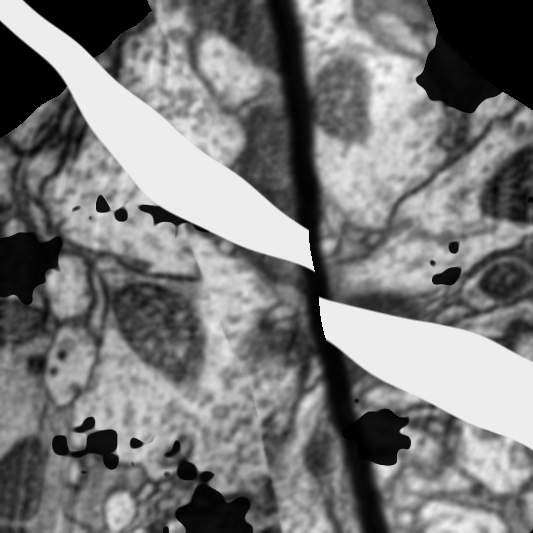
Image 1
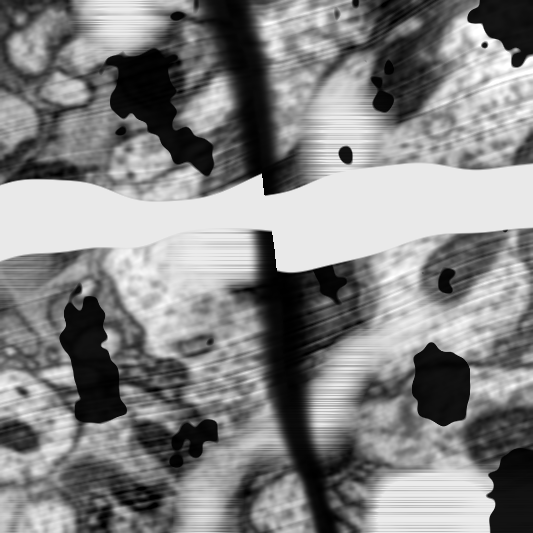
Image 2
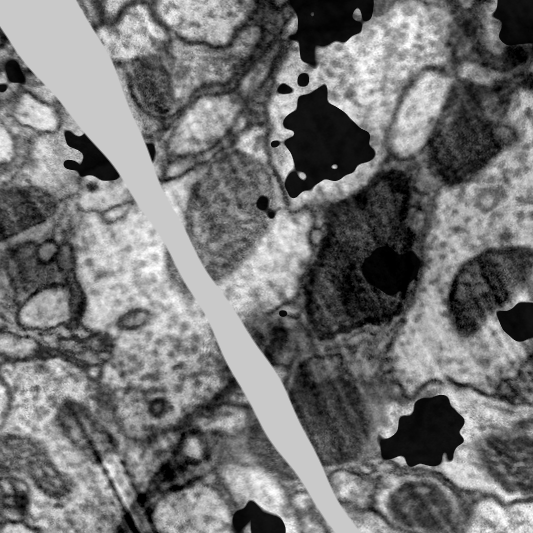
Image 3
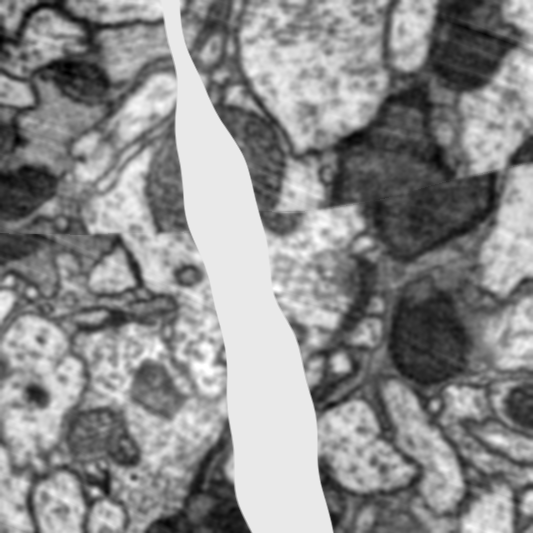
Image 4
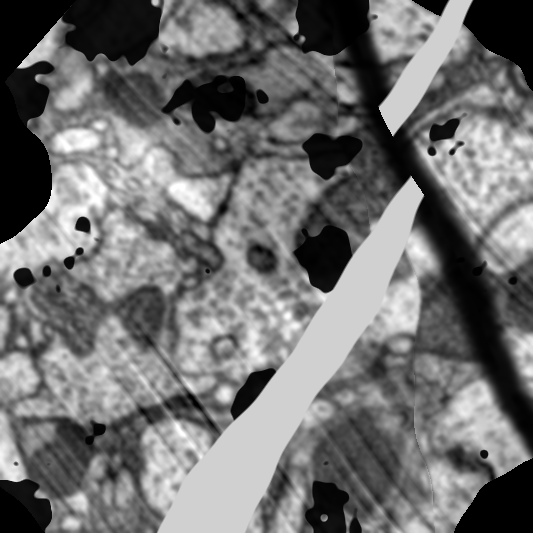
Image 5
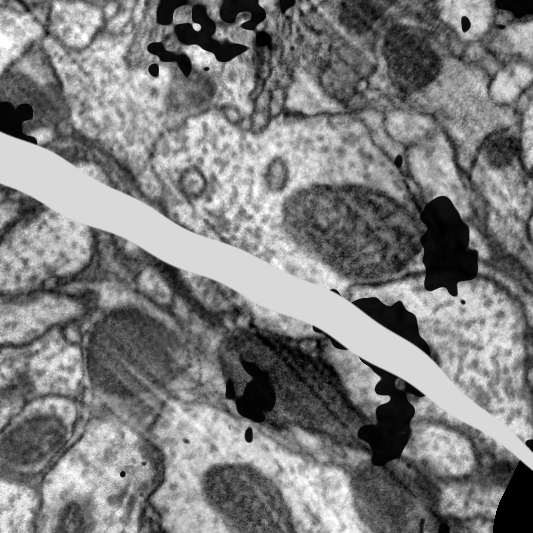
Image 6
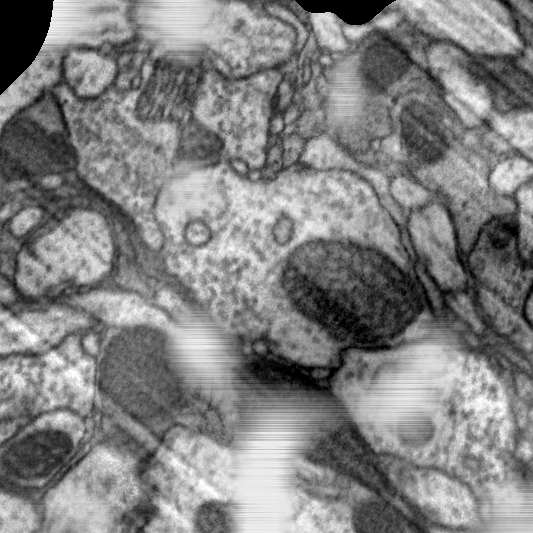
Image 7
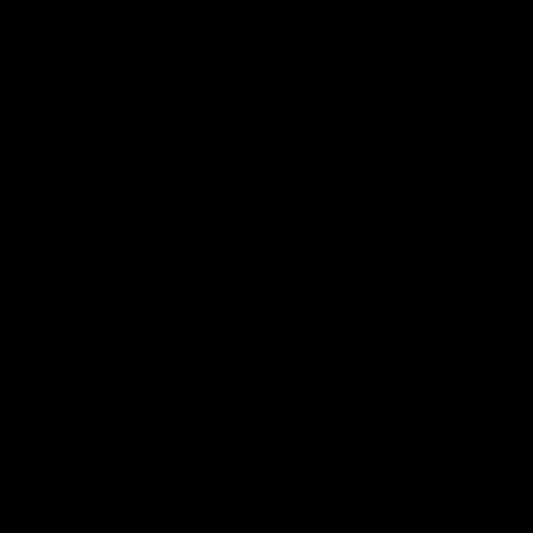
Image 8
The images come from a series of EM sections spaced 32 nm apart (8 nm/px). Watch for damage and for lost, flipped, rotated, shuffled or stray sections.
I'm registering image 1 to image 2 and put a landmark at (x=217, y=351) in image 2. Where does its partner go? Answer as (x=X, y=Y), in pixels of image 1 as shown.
(x=200, y=441)

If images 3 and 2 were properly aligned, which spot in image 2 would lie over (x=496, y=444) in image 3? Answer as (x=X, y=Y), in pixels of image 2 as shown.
(x=489, y=425)

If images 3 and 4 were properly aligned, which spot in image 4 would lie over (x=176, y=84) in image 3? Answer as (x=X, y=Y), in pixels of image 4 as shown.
(x=111, y=70)

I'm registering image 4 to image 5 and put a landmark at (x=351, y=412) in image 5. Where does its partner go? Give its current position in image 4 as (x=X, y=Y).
(x=393, y=307)

